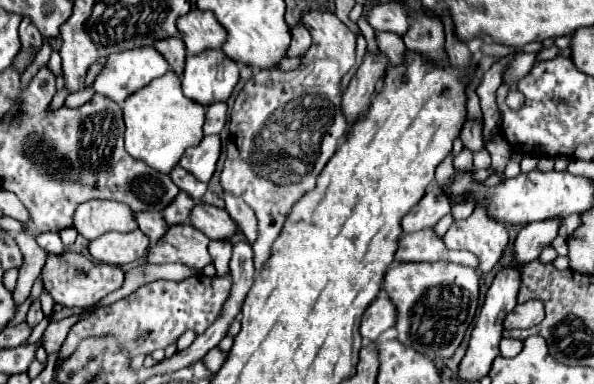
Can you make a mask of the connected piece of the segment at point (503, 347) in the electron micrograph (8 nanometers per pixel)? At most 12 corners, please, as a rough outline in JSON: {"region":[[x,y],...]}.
{"region":[[502,339],[500,357],[516,357],[520,339]]}

